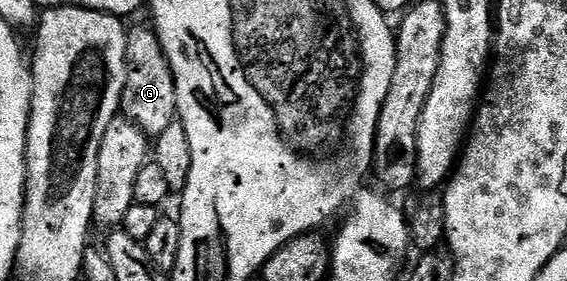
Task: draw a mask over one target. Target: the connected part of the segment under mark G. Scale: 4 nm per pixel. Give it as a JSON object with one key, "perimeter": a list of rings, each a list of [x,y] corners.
{"perimeter":[[[148,23],[130,27],[127,38],[127,78],[121,95],[121,112],[124,119],[138,124],[150,138],[167,130],[177,119],[177,91],[169,59],[163,54],[157,32]]]}

